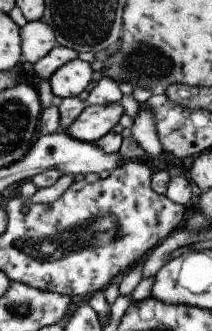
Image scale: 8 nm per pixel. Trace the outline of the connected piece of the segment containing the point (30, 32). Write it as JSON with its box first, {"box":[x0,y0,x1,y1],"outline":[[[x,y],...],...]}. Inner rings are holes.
{"box":[19,19,57,64],"outline":[[[39,19],[26,22],[19,28],[21,39],[21,55],[24,61],[33,64],[44,57],[57,45],[54,34],[48,25]]]}

